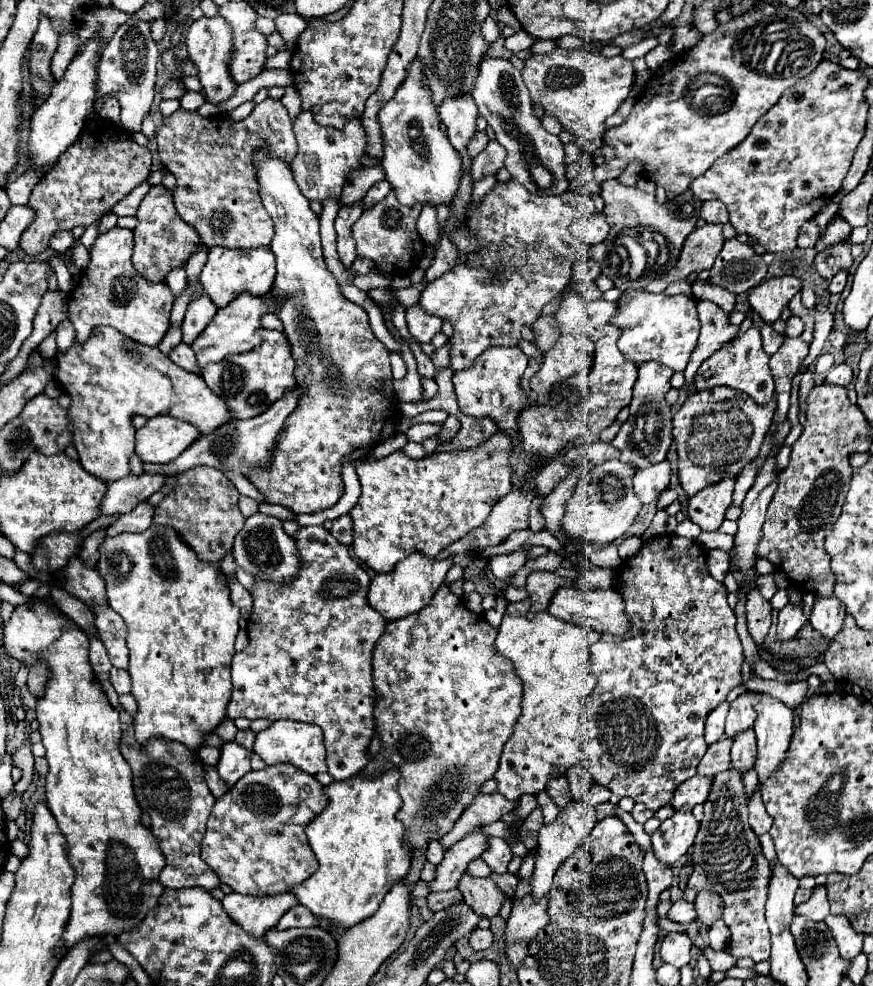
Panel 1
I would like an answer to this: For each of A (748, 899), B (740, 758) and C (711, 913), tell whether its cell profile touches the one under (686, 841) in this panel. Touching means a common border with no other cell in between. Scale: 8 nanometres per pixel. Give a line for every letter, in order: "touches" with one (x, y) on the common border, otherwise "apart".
A: touches (696, 834)
B: apart
C: apart

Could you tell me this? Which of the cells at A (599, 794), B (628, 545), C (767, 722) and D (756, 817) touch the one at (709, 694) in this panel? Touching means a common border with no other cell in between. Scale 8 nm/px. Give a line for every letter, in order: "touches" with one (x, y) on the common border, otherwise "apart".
A: touches (604, 786)
B: touches (634, 554)
C: apart
D: apart

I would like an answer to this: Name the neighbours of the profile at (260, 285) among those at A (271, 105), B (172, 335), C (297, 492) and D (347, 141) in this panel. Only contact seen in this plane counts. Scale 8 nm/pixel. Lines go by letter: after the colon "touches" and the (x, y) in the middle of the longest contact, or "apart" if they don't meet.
A: touches (238, 247)
B: apart
C: touches (275, 268)
D: apart

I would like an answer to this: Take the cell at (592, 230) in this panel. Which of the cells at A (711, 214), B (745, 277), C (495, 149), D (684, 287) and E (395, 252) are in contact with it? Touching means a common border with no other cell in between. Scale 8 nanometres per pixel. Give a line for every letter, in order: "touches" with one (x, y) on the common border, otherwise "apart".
A: apart
B: apart
C: apart
D: apart
E: apart

